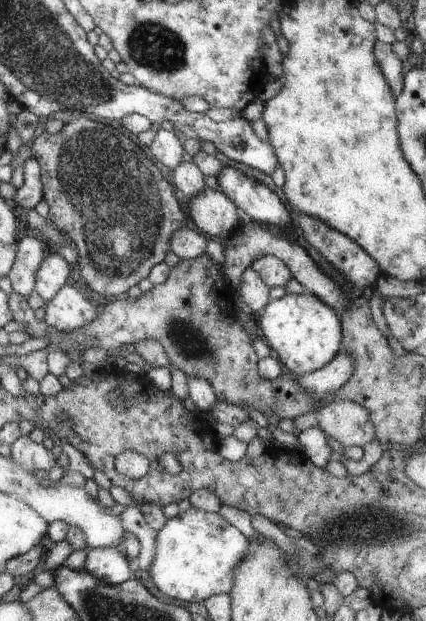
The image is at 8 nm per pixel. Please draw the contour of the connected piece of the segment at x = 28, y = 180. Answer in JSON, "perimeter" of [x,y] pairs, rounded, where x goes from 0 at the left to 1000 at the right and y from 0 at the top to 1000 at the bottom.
{"perimeter":[[[75,250],[56,261],[56,293],[38,306],[28,329],[45,341],[56,341],[92,329],[101,322],[99,312],[94,264]]]}

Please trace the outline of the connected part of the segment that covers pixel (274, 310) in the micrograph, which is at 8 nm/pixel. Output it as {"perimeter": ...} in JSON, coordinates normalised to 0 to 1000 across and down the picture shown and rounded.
{"perimeter":[[[669,473],[636,486],[599,509],[617,548],[671,597],[704,604],[751,596],[803,562],[800,512],[735,473]]]}

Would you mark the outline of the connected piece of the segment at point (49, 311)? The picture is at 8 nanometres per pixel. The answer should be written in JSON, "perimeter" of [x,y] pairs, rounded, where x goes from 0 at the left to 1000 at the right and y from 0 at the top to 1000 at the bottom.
{"perimeter":[[[155,457],[117,486],[106,486],[103,517],[131,531],[164,535],[216,519],[230,494],[237,491],[221,488],[204,469],[183,469],[174,461]]]}

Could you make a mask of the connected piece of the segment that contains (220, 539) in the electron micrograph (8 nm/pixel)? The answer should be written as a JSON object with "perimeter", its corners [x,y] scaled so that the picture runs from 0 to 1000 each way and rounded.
{"perimeter":[[[446,818],[437,824],[423,823],[418,831],[392,834],[390,844],[369,853],[366,860],[369,884],[364,887],[352,916],[357,937],[366,947],[408,963],[408,966],[432,966],[432,969],[469,969],[498,958],[516,955],[538,957],[547,942],[547,915],[563,900],[580,897],[585,887],[585,870],[559,850],[531,841],[521,831],[500,824],[479,824],[465,818]]]}

